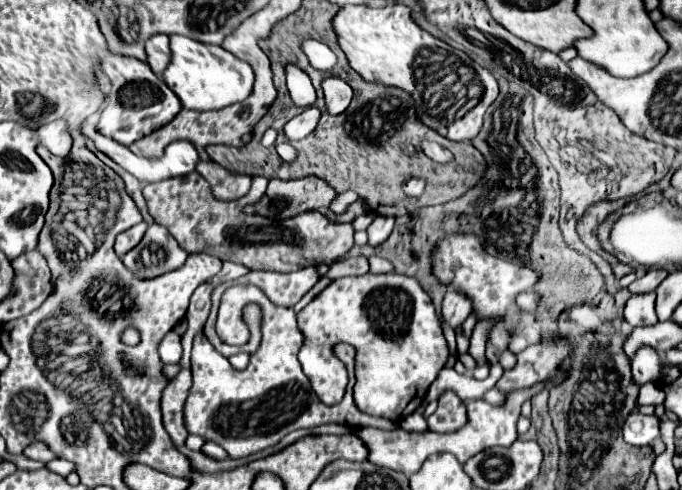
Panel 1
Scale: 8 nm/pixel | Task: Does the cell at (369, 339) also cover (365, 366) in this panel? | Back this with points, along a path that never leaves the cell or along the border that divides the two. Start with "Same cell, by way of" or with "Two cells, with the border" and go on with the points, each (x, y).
Same cell, by way of (371, 353)

